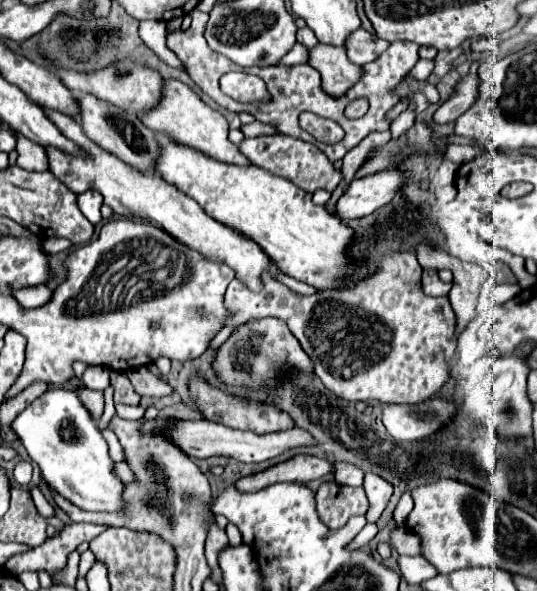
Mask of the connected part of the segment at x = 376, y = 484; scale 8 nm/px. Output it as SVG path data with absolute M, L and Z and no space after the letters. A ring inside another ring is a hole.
M366 471L364 473L364 489L366 489L368 501L370 501L370 509L366 513L366 519L368 519L368 523L376 523L394 493L392 483L384 481L380 475Z

